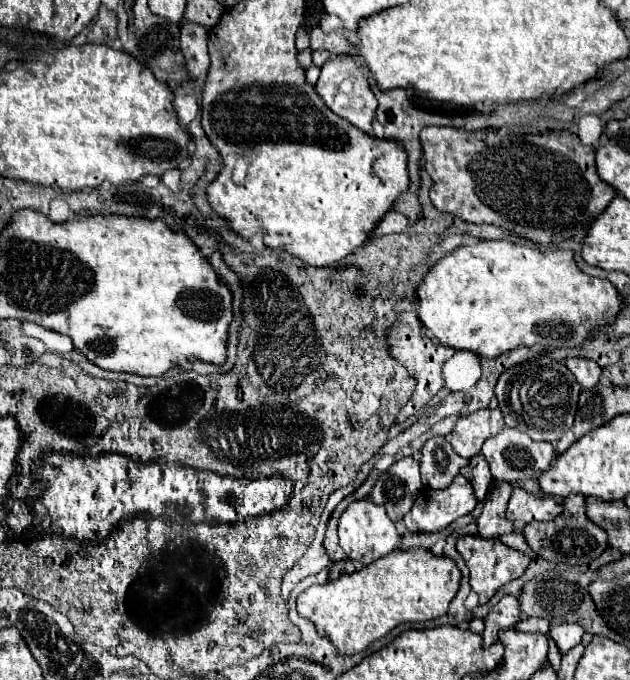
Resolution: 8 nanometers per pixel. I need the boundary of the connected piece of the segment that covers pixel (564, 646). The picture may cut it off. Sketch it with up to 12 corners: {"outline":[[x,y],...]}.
{"outline":[[578,624],[550,626],[548,634],[560,654],[580,644]]}

